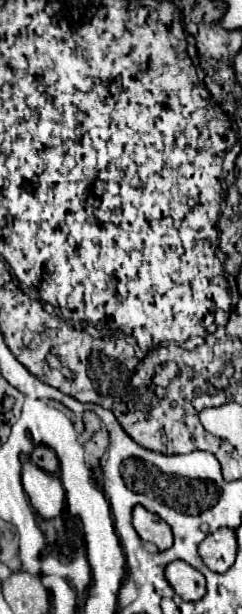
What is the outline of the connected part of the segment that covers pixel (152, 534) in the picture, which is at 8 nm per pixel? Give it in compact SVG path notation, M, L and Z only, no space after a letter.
M137 505L133 509L133 527L137 531L137 535L143 541L151 541L157 545L159 551L165 551L173 545L173 533L171 527L155 513L147 511L145 507Z

